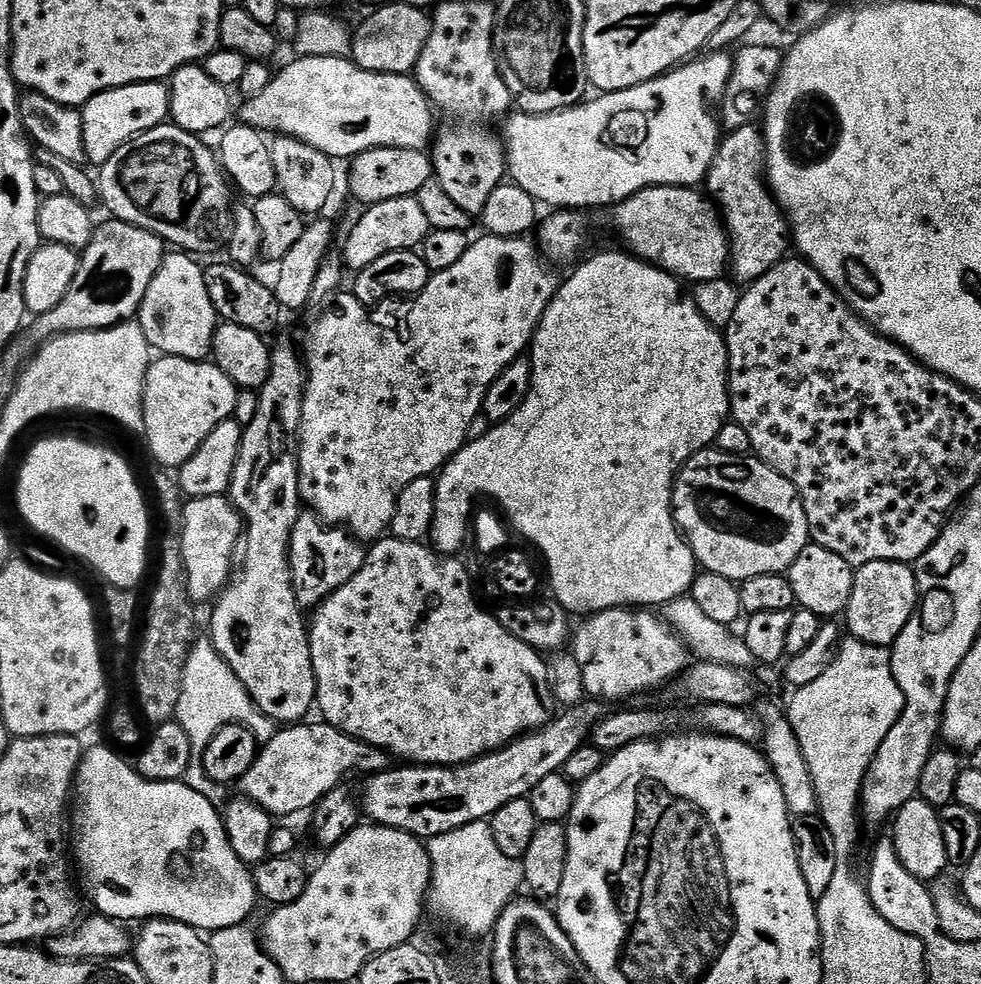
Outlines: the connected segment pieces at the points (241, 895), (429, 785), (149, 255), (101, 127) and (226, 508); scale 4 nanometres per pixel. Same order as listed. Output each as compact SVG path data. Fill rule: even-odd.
M89 747L80 760L79 769L76 771L76 781L73 784L72 795L72 819L74 818L74 842L72 852L74 862L76 862L76 872L80 881L83 895L96 906L95 911L108 919L117 922L129 922L128 920L140 920L147 922L154 919L177 920L183 924L189 924L192 928L199 930L204 934L211 934L245 923L249 918L248 915L255 910L258 905L256 887L252 881L252 873L249 865L243 864L234 854L234 850L228 841L228 835L224 829L224 818L221 809L215 808L202 793L196 788L191 788L188 782L171 780L170 782L154 782L153 780L143 780L140 773L128 761L128 763L114 751L104 747Z
M588 698L561 712L564 713L547 726L468 764L453 764L451 768L441 764L393 766L386 772L369 775L365 779L368 781L364 784L364 793L358 796L363 815L373 824L406 830L406 834L421 838L450 834L450 830L458 830L458 826L488 820L502 810L506 802L525 799L542 778L561 771L566 758L589 743L592 728L606 715L606 708L601 701Z
M115 218L109 219L109 224L104 224L95 229L92 233L92 240L79 253L80 265L78 266L78 274L74 274L74 282L70 282L70 290L66 290L66 298L62 298L62 302L58 302L58 306L54 306L54 310L49 312L41 312L31 321L32 332L37 336L37 341L47 342L54 336L61 336L63 332L96 332L99 328L112 328L116 324L123 324L131 321L137 315L142 306L142 298L146 298L146 290L150 290L150 282L154 282L154 274L158 274L158 266L162 266L166 255L166 245L163 240L159 240L154 234L150 234L150 230L142 230L133 224L127 224Z
M158 80L111 88L102 94L94 94L94 98L90 98L90 102L86 102L80 109L82 142L87 163L99 166L110 162L110 158L114 158L114 150L126 146L126 142L140 133L165 123L169 119L169 106L168 84Z
M227 495L191 498L187 503L182 508L184 521L180 527L180 549L184 573L188 576L188 595L196 602L212 602L227 588L234 571L234 557L242 540L242 521Z

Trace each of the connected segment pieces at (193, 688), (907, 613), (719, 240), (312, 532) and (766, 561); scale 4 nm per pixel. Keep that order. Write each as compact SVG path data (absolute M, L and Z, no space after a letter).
M208 638L197 639L192 645L184 667L182 690L178 694L178 710L174 720L182 726L182 730L186 730L186 738L190 738L192 755L196 758L203 757L206 746L210 746L210 738L214 738L214 734L218 734L222 726L246 726L260 742L269 740L278 731L276 721L260 712L250 698L246 686L242 686L238 674L230 670L228 663L220 657L218 650Z
M893 560L870 562L855 569L854 590L846 609L851 639L861 640L879 648L888 648L896 641L898 634L910 622L917 606L916 574L909 565Z
M663 184L643 188L641 192L635 192L621 204L615 205L611 209L612 224L624 243L621 245L645 264L653 264L681 282L693 280L692 284L697 286L723 277L730 264L730 241L717 205L703 191L701 192L695 187L683 188Z
M301 511L298 522L290 534L288 565L292 571L294 598L301 609L315 610L334 590L346 586L358 570L362 570L366 548L351 532L331 524L325 524L315 512Z
M719 450L694 454L672 483L672 517L703 571L743 582L762 574L784 574L810 542L808 519L798 490L782 474L766 466L754 454L735 456Z

